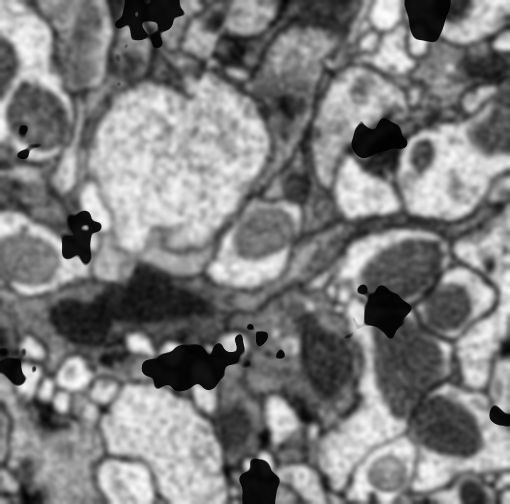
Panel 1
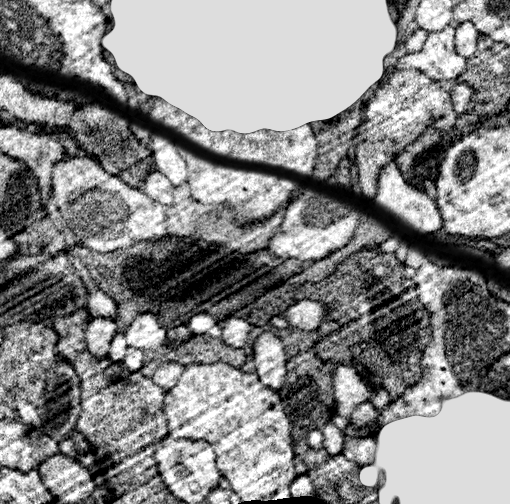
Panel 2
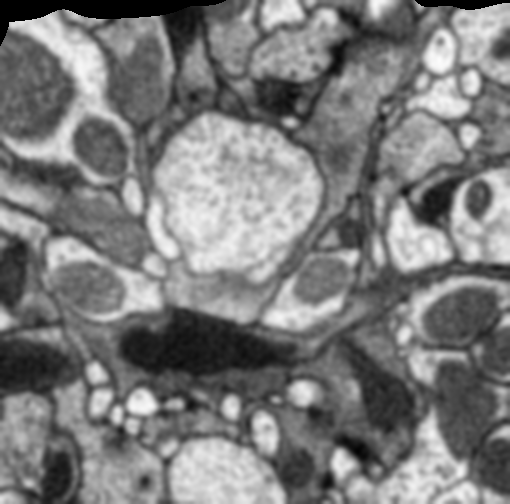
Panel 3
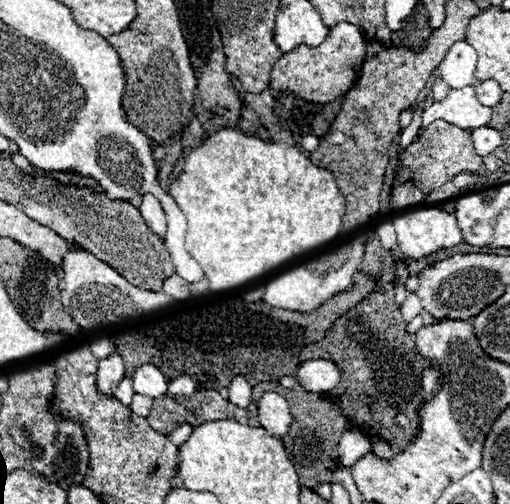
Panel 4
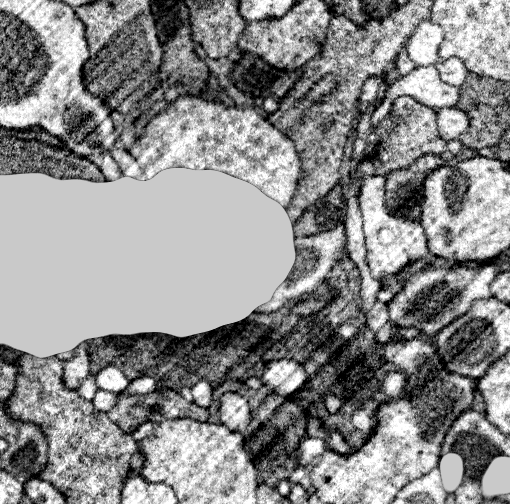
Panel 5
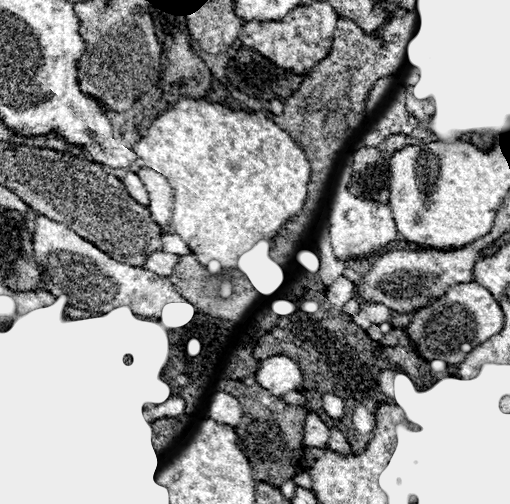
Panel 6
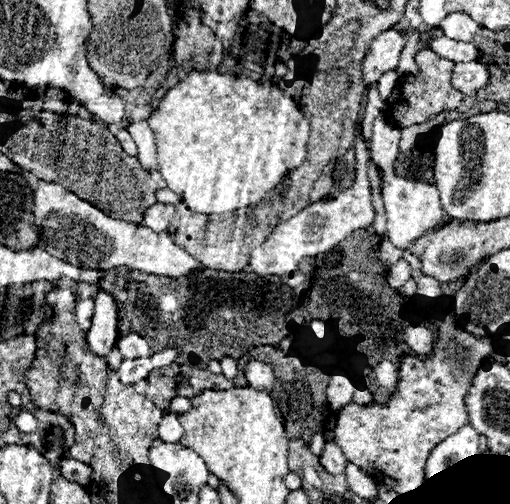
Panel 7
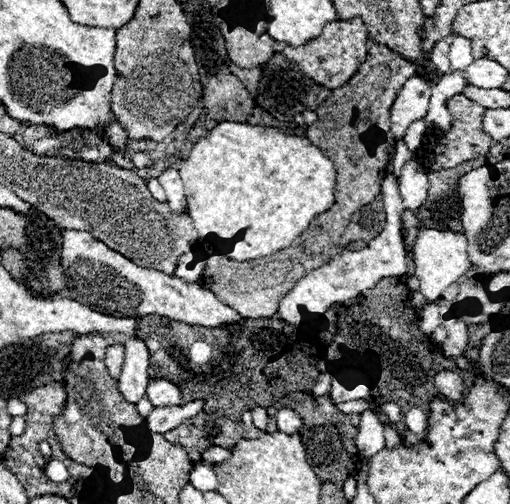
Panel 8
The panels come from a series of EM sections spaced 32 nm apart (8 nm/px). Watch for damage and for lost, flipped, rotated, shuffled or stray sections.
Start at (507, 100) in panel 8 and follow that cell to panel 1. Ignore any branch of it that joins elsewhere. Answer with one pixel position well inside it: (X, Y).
(393, 59)

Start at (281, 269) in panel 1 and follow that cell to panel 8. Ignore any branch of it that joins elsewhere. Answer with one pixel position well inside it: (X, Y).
(345, 278)

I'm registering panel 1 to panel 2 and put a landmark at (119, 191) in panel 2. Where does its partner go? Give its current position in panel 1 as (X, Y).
(46, 239)

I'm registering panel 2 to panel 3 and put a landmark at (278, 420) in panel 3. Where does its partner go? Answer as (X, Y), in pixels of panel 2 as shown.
(284, 344)

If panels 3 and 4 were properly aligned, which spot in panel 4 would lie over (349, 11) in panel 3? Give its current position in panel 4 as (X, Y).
(367, 25)

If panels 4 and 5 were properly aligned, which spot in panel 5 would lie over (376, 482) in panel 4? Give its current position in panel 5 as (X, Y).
(334, 482)

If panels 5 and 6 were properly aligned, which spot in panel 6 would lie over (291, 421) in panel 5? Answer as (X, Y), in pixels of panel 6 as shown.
(291, 424)

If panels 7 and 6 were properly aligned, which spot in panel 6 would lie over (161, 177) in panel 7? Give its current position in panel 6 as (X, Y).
(173, 226)

